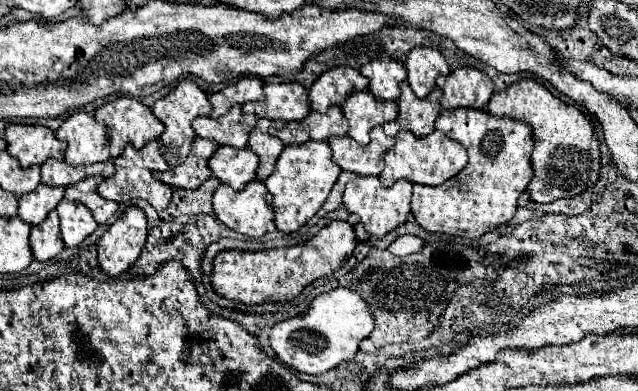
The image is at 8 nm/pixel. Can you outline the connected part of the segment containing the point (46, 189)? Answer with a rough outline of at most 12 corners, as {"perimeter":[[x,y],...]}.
{"perimeter":[[39,184],[19,196],[19,218],[41,224],[57,208],[63,186]]}

